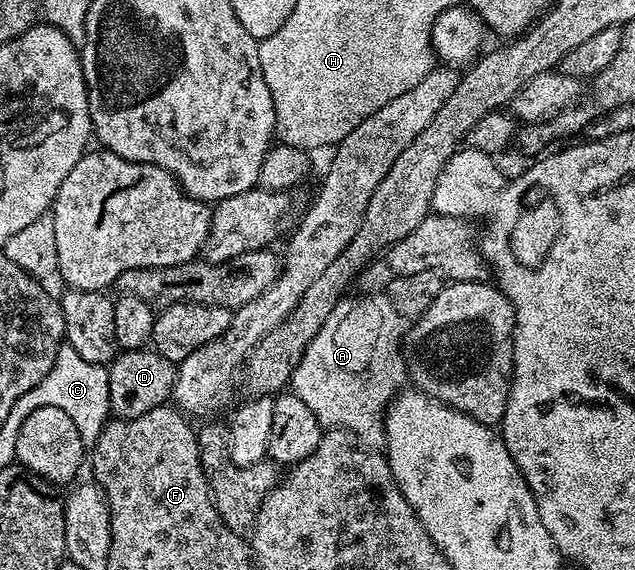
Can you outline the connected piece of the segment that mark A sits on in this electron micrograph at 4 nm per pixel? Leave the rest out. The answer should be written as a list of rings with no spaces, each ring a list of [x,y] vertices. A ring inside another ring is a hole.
[[[364,296],[368,297],[356,297],[353,301],[342,299],[334,307],[334,311],[330,311],[330,319],[322,323],[318,335],[314,335],[298,367],[292,372],[290,389],[298,399],[302,399],[302,403],[306,403],[306,407],[310,407],[310,411],[314,411],[321,426],[349,429],[365,446],[380,447],[385,444],[386,407],[392,404],[406,381],[402,356],[406,319],[401,313],[394,311],[387,296]]]

